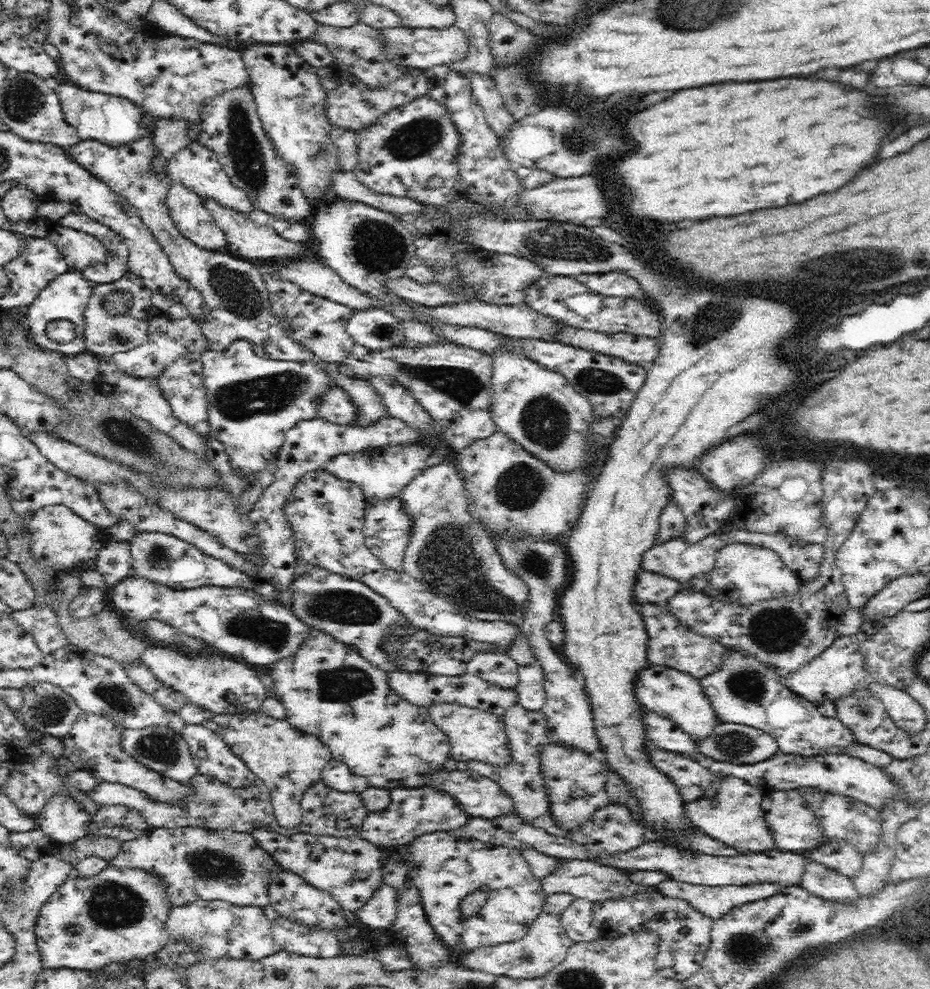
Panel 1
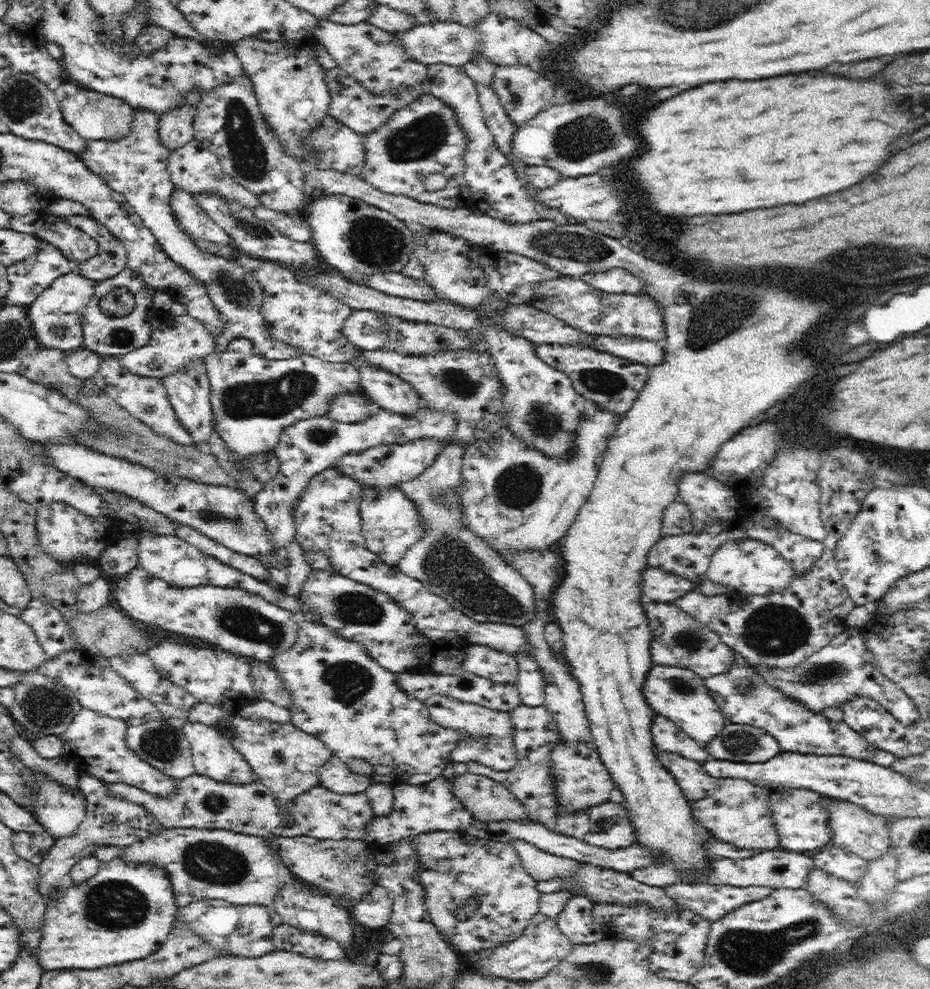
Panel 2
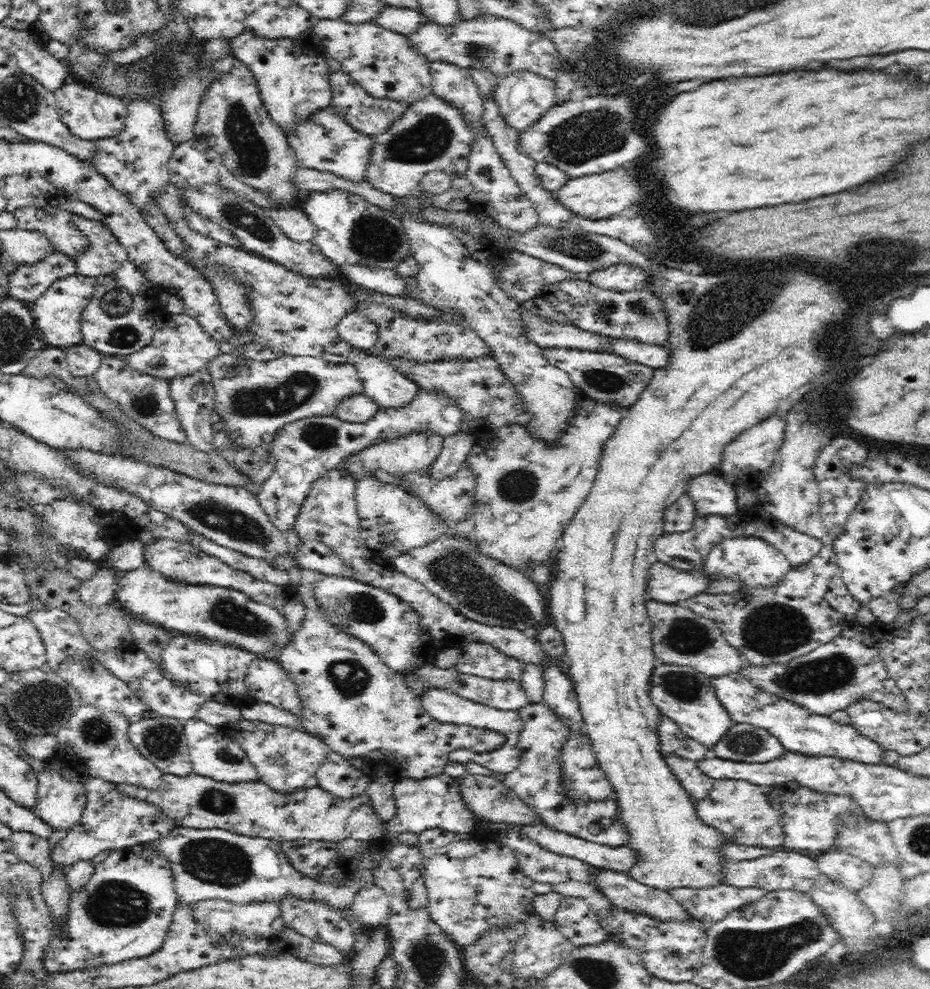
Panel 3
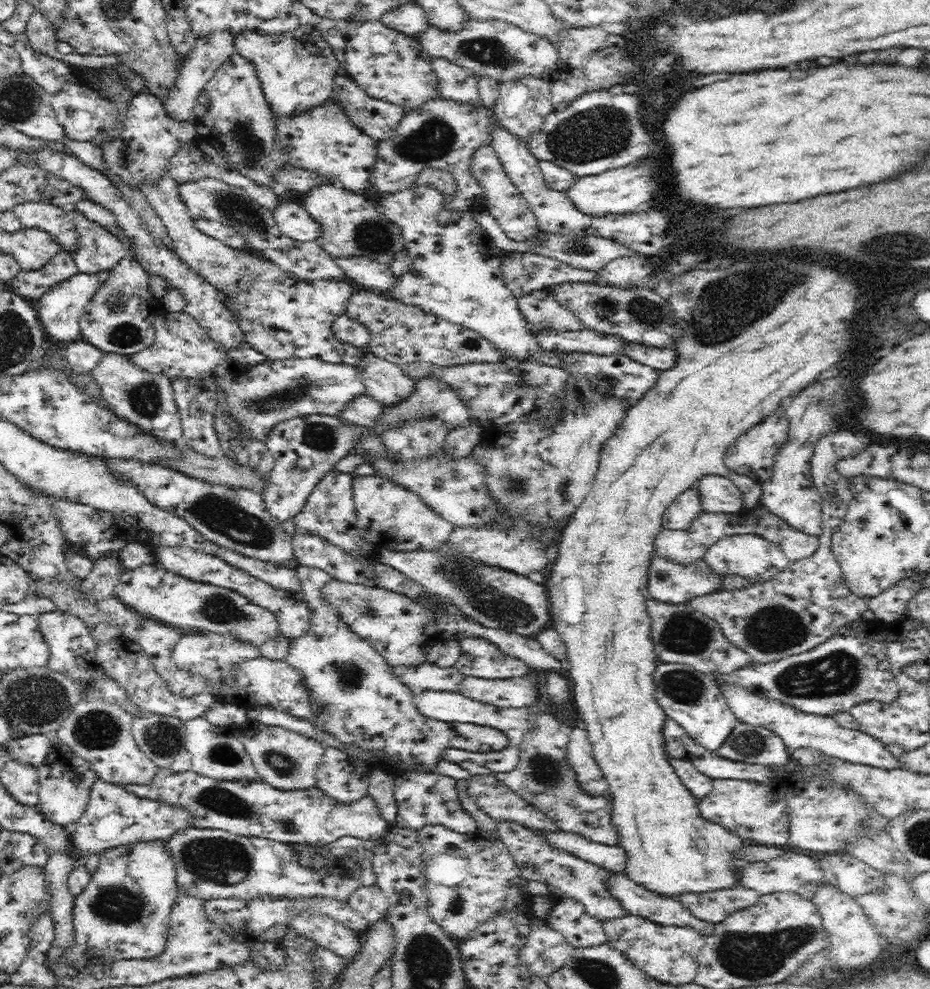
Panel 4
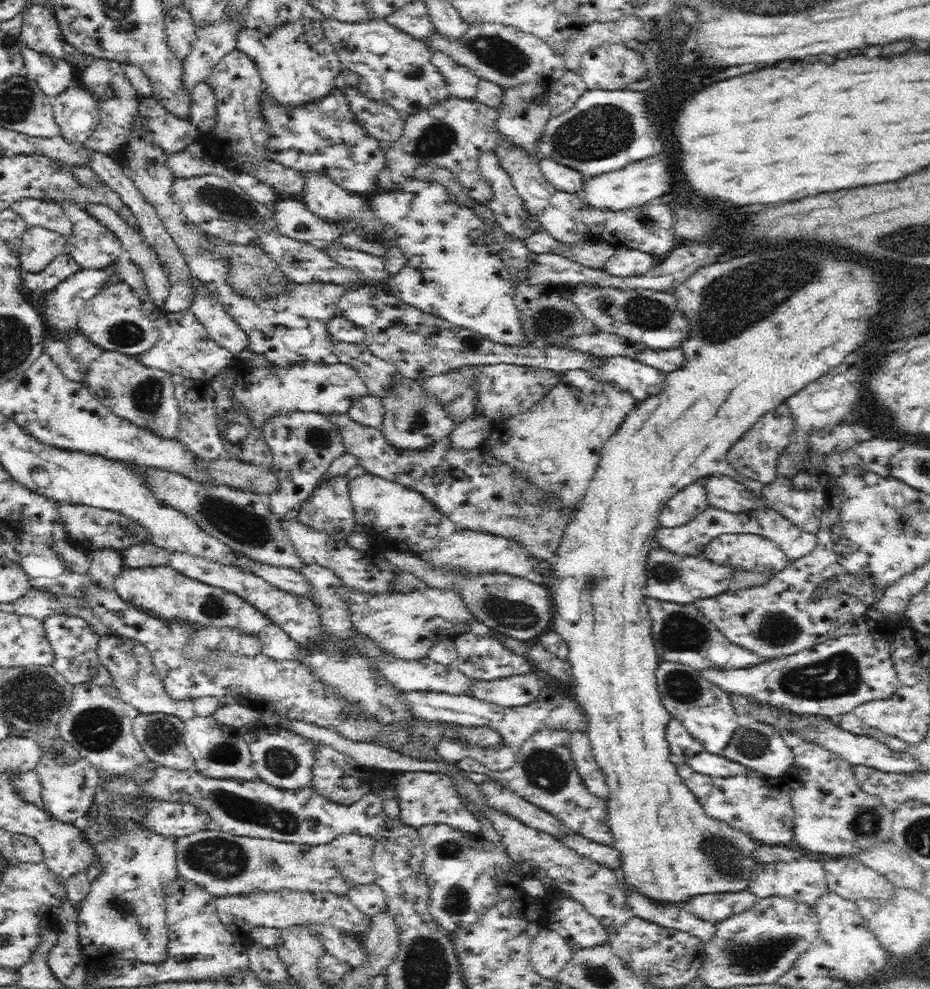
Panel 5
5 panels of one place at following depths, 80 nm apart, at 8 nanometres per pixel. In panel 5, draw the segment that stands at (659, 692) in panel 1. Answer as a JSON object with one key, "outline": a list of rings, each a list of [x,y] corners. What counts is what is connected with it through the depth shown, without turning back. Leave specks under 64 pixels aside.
{"outline":[[[660,661],[656,678],[662,700],[673,718],[683,722],[689,733],[700,741],[704,751],[723,755],[739,727],[739,715],[731,695],[703,679],[693,666],[682,663]]]}

